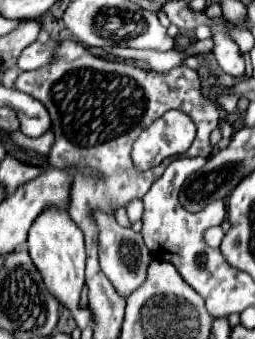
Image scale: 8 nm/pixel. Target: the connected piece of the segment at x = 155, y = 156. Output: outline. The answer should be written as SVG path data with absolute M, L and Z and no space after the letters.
M170 110L145 128L133 144L133 164L139 170L159 166L167 156L181 156L195 138L193 120L179 110Z

